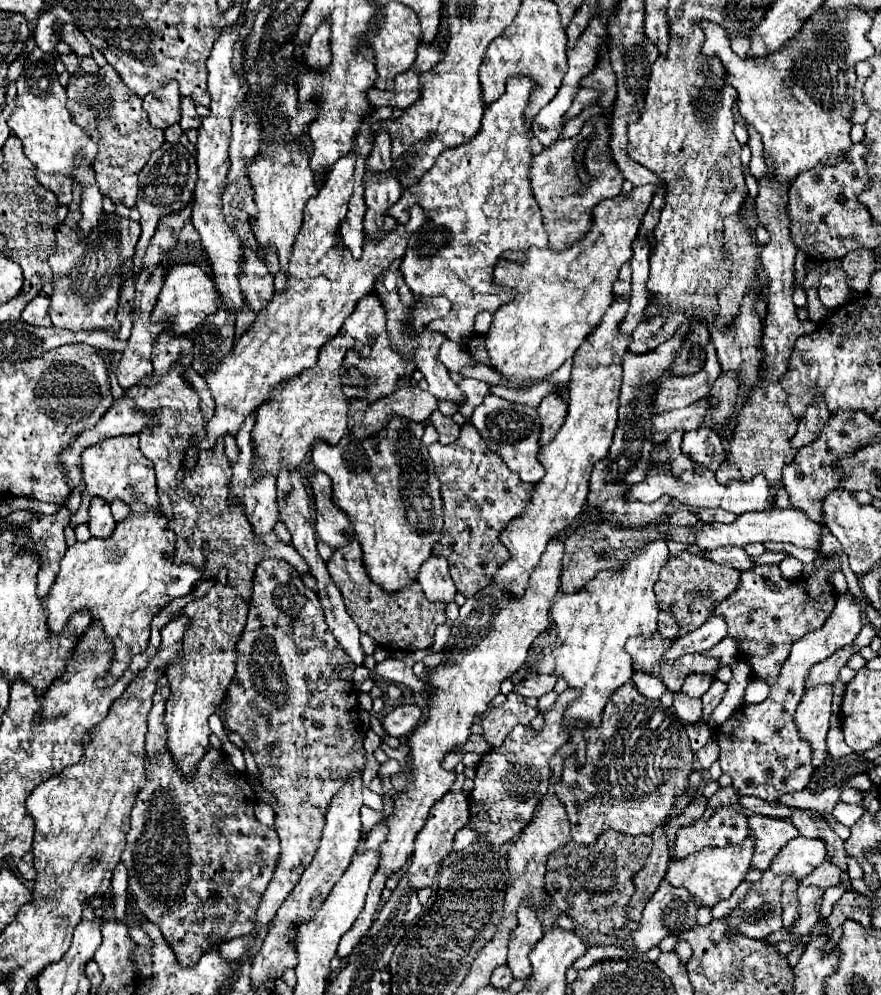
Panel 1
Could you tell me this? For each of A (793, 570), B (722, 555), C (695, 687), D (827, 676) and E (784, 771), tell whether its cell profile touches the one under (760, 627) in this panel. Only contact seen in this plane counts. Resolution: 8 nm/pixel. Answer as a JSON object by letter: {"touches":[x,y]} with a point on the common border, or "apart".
{"A":{"touches":[785,578]},"B":{"touches":[749,569]},"C":"apart","D":"apart","E":{"touches":[801,637]}}

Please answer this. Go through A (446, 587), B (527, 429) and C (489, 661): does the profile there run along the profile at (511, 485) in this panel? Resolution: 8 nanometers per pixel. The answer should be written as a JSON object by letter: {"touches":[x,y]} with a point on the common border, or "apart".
{"A":{"touches":[448,569]},"B":{"touches":[499,456]},"C":{"touches":[480,588]}}

